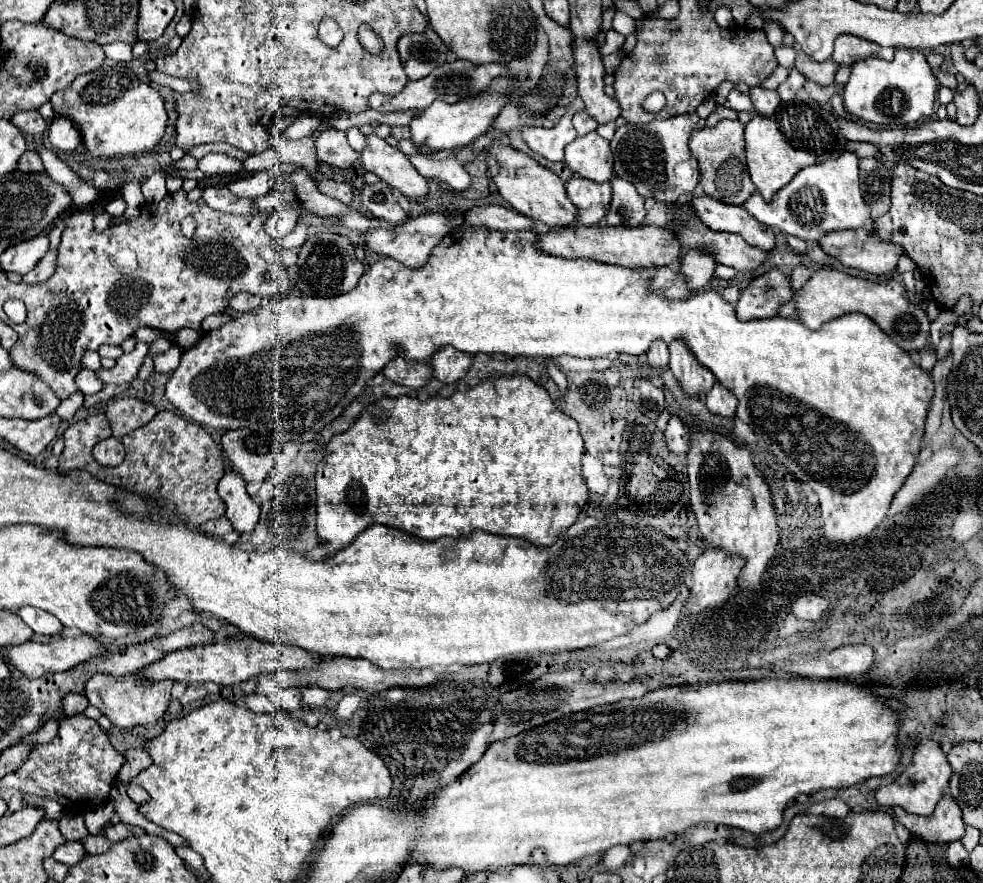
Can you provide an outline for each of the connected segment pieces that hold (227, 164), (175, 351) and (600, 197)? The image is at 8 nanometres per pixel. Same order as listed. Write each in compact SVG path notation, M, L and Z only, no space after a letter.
M209 153L199 161L199 169L207 175L229 175L229 173L239 173L243 169L243 163L239 159L233 159L225 153Z
M173 345L169 351L161 353L155 357L155 367L159 373L171 373L177 369L179 365L179 357L181 357L181 347Z
M579 175L567 183L567 195L577 207L577 219L581 225L599 225L607 215L611 203L611 185L609 183L593 183Z

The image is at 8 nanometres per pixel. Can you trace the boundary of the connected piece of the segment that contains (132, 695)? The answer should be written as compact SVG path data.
M93 675L89 683L85 685L85 697L89 699L89 705L95 705L105 717L111 719L113 725L131 729L137 725L147 725L147 723L157 723L159 717L163 717L165 709L169 707L171 701L171 681L159 681L159 683L141 683L135 675L123 675L123 677L113 677L113 675Z

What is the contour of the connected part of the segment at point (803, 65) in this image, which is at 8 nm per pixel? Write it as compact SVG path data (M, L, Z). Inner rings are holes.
M799 51L797 59L795 59L795 69L801 71L807 79L815 81L817 85L833 85L835 83L835 71L839 67L831 59L817 63L817 61L809 59L809 55Z

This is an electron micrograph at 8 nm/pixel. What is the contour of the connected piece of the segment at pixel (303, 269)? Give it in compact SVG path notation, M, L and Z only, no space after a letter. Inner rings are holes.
M321 231L317 235L311 235L299 251L297 259L297 283L295 287L303 295L311 297L335 297L341 293L351 291L359 277L363 275L363 263L355 257L355 247L351 241L343 235L335 235L329 231Z

